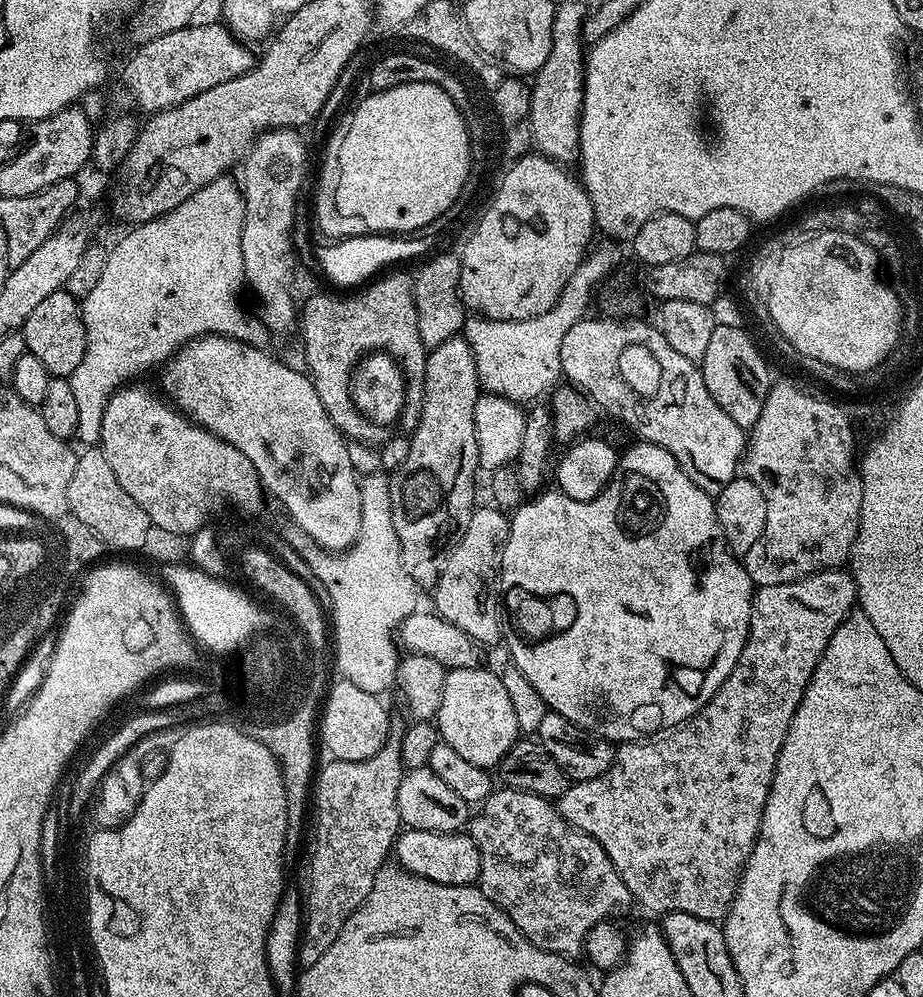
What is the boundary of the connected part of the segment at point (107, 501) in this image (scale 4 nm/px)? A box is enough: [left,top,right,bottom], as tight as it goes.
[68,446,152,550]

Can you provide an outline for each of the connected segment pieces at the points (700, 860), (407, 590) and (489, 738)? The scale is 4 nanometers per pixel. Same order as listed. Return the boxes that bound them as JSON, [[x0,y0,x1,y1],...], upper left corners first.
[[558,568,857,921],[291,484,418,694],[434,667,521,770]]

